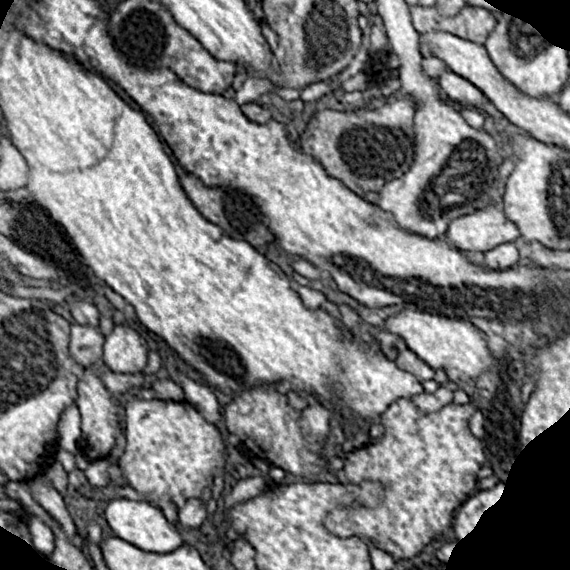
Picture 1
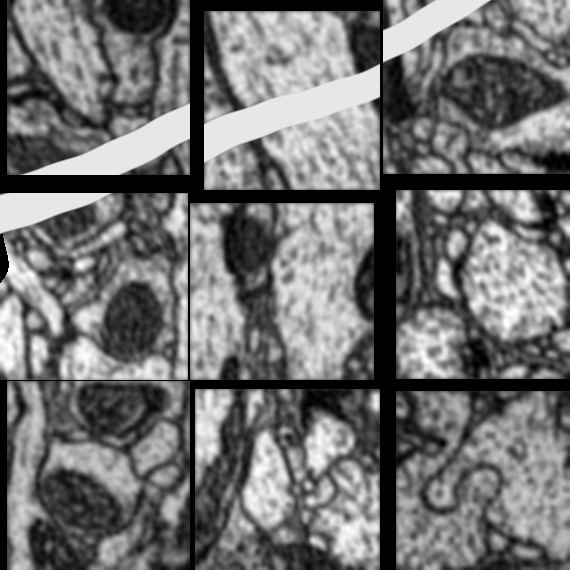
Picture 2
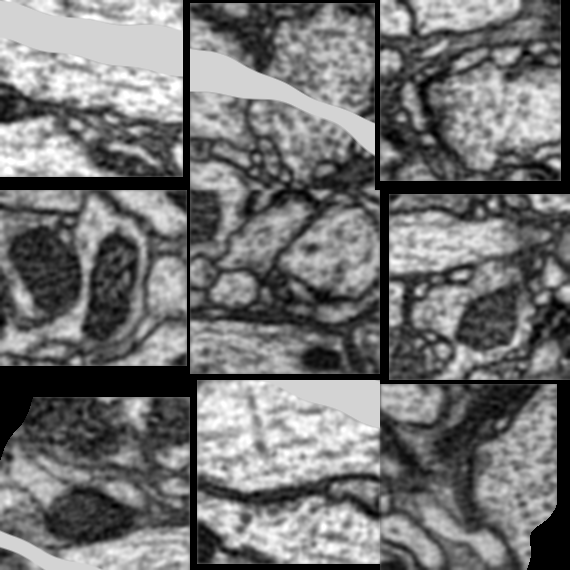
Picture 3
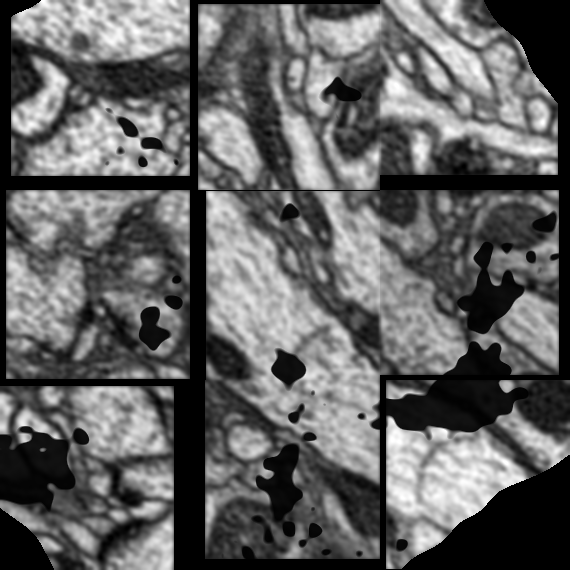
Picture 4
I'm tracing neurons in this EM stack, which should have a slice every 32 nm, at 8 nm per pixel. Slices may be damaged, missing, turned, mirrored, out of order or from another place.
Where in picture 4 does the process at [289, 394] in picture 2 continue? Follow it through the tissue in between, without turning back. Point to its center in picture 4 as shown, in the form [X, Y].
[269, 216]

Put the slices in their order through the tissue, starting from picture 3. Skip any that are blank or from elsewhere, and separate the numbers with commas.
3, 4, 1, 2

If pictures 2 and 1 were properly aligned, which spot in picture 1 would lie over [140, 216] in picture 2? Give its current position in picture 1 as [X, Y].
[286, 106]

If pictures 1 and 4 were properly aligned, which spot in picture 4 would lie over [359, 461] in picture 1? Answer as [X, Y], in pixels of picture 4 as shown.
[107, 234]

